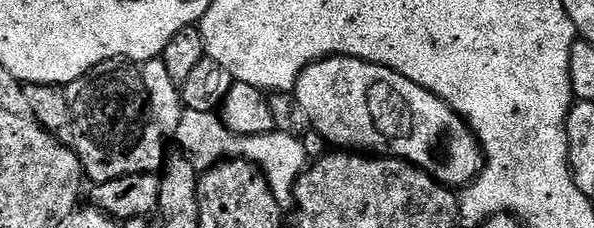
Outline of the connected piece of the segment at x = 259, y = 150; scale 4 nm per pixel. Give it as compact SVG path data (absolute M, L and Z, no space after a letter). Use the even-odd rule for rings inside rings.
M185 110L182 122L178 122L174 140L175 143L181 144L177 145L192 157L192 163L200 170L214 168L225 160L248 160L256 165L264 173L274 198L284 210L293 207L296 199L296 183L309 163L301 137L278 131L267 132L261 136L239 136L226 130L226 126L215 111L203 113L199 110Z

